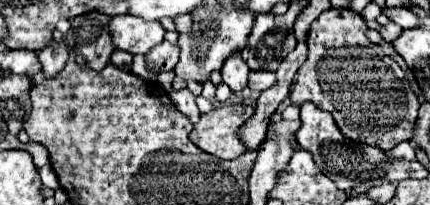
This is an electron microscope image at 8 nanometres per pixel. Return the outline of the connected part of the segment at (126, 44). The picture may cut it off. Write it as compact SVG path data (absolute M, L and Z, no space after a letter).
M113 16L109 22L113 46L129 54L147 54L151 46L163 42L165 28L159 22L147 22L135 16Z

